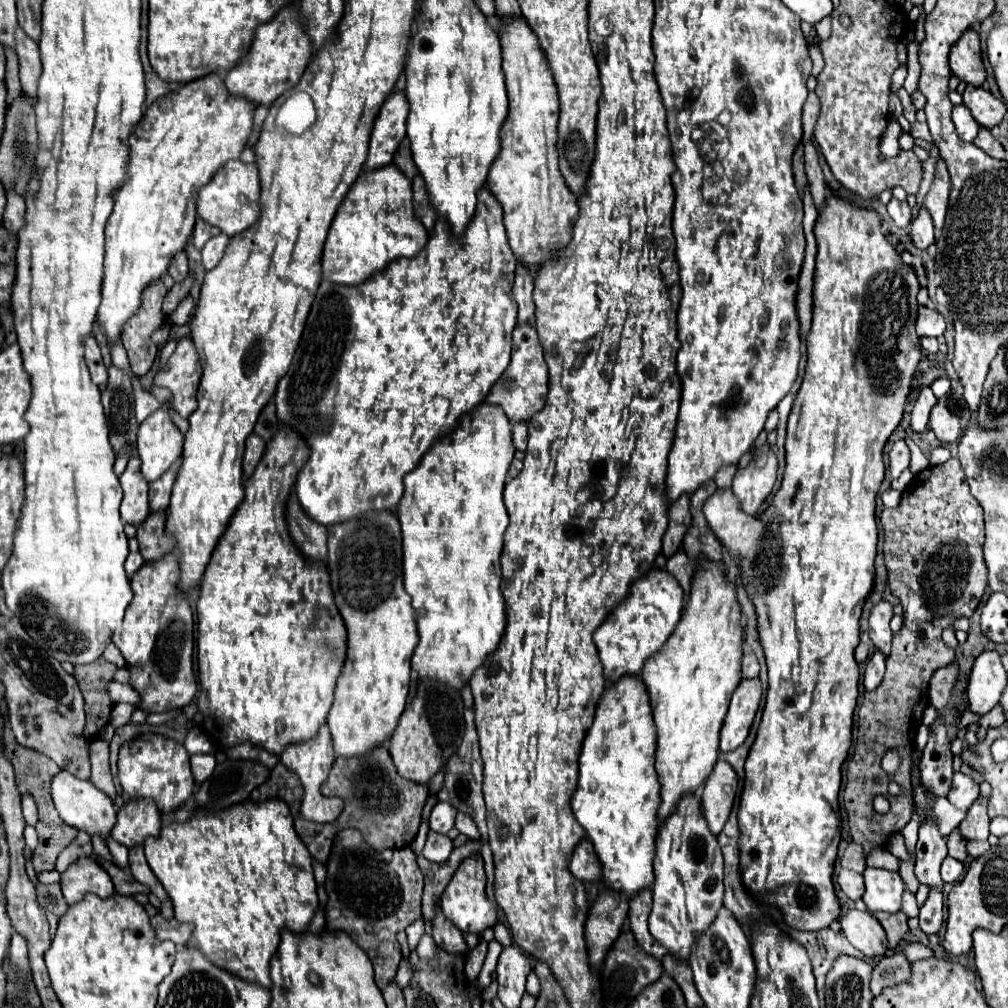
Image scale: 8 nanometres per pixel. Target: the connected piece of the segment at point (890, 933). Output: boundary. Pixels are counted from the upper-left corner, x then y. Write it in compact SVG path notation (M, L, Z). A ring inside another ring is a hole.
M873 913L875 919L879 919L879 923L883 925L887 939L889 939L889 947L895 949L897 943L903 939L903 935L907 933L907 915L905 913Z

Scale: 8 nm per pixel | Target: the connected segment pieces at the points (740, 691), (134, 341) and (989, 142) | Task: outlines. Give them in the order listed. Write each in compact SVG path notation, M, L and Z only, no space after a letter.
M759 677L741 679L731 697L731 705L721 727L721 751L733 751L745 741L749 727L755 719L755 713L759 709L759 701L761 701Z
M161 279L149 283L143 291L139 309L125 323L125 327L121 331L121 343L127 349L131 369L137 377L145 375L157 357L159 349L151 341L151 335L165 321L165 315L161 311L161 303L165 299L165 293L167 293L167 289Z
M981 127L981 129L979 129L979 135L977 135L977 139L975 139L973 143L975 143L979 149L983 149L987 155L991 155L991 157L995 157L995 159L1005 159L1003 145L991 135L989 129Z

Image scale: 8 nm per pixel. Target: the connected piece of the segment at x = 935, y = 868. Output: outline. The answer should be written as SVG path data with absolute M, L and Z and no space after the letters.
M929 821L919 829L919 841L915 851L915 877L929 889L943 889L943 879L939 875L941 861L947 857L945 837Z

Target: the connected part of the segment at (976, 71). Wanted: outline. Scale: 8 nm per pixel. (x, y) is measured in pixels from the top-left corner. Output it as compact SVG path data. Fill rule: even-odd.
M967 29L959 41L953 43L949 53L951 71L969 85L983 85L985 81L985 67L979 49L979 33L975 29Z

